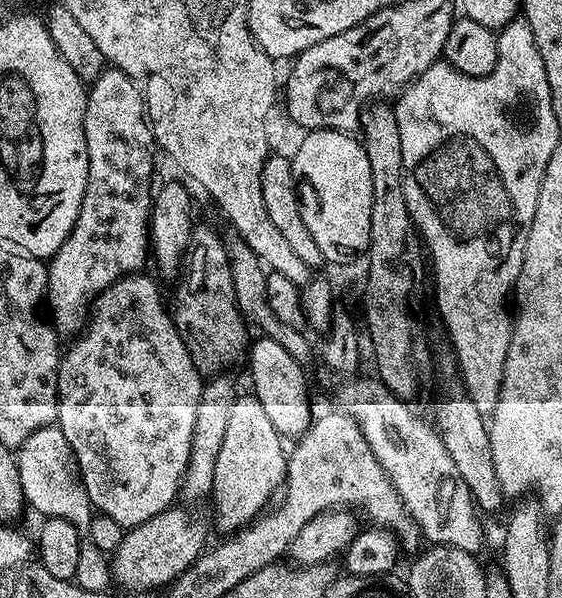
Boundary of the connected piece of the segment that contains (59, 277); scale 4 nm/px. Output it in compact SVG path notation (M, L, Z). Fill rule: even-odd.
M112 67L105 68L87 92L87 187L71 235L67 235L63 247L59 247L47 265L48 316L58 334L68 339L76 338L85 328L93 300L121 278L144 270L141 268L145 261L147 265L151 253L149 206L154 188L155 142L141 92L122 69Z

